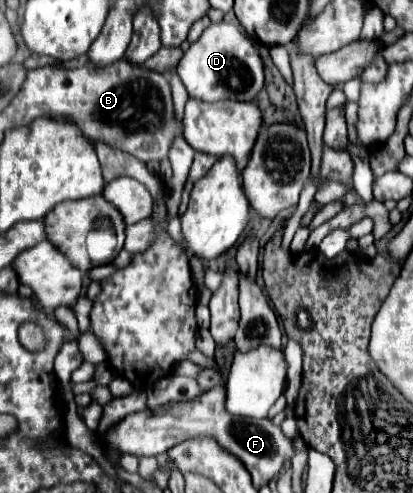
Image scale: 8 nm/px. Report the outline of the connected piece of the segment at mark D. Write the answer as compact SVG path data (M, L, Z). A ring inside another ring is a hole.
M219 22L211 24L197 42L183 54L177 64L177 74L183 80L189 98L217 102L217 100L239 100L251 102L263 88L263 62L251 38L237 26Z

